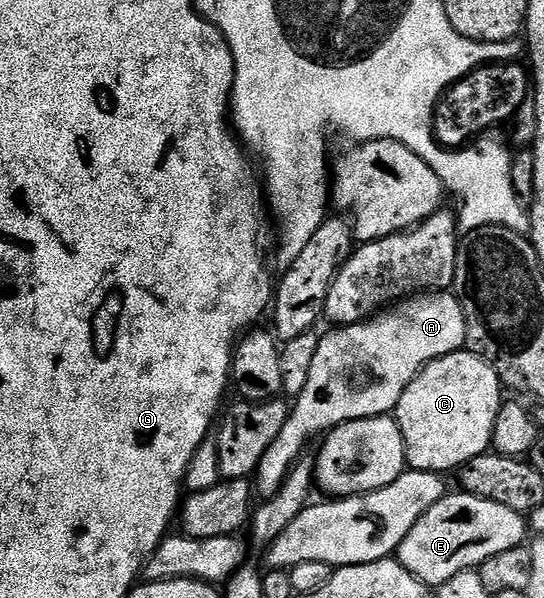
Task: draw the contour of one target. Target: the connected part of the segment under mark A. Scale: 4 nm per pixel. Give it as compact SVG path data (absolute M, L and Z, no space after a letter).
M430 291L400 300L388 309L381 309L362 323L351 323L329 329L326 335L319 338L319 349L315 349L315 361L311 361L311 373L307 383L303 385L303 393L292 400L289 416L283 425L283 433L271 441L271 449L263 453L263 461L258 465L255 475L255 487L262 496L274 495L285 474L302 454L305 442L312 435L324 436L334 427L350 423L356 419L376 419L396 412L399 397L407 389L407 385L425 368L426 363L435 361L452 351L462 350L465 342L465 314L456 295L449 291Z

